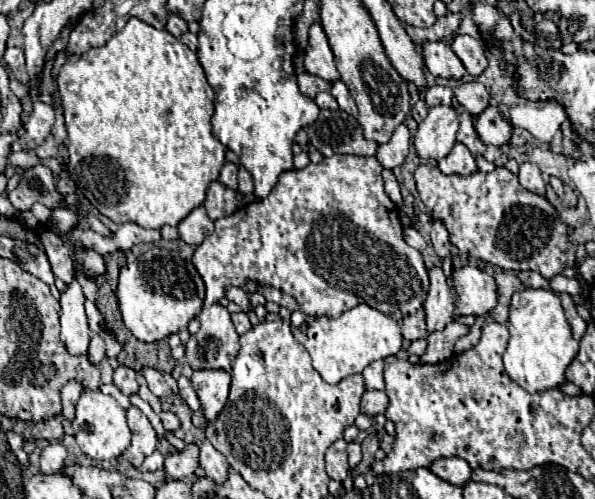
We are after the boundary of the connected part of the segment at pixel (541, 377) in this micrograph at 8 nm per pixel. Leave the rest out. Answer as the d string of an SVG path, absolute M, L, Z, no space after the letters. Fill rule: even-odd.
M547 289L517 291L509 307L509 345L503 355L507 375L529 393L557 387L565 381L565 369L579 351L571 335L559 297Z

